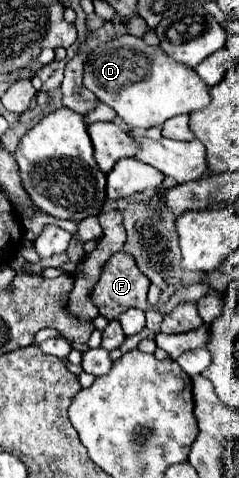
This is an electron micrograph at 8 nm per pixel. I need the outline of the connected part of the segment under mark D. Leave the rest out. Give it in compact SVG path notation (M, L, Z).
M121 35L101 43L91 51L83 63L83 85L97 95L97 99L121 117L129 129L161 127L167 119L203 109L209 101L209 87L187 65L171 59L161 47L151 47L133 35Z

